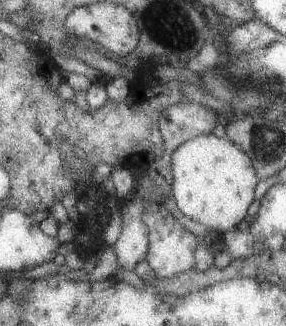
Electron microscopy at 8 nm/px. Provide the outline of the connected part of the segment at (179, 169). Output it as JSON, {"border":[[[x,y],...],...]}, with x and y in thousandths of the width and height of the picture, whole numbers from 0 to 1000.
{"border":[[[748,411],[671,420],[605,463],[598,479],[598,586],[615,635],[647,666],[703,684],[724,706],[783,712],[822,699],[853,666],[885,617],[885,580],[902,549],[871,482],[801,426],[759,423]]]}

